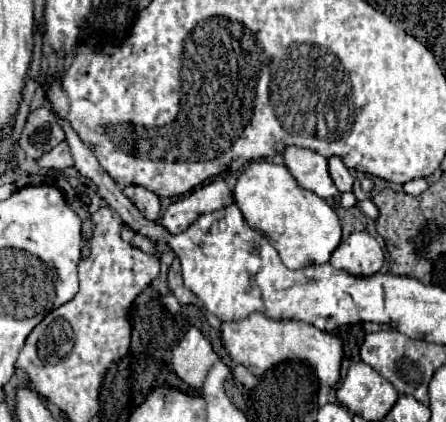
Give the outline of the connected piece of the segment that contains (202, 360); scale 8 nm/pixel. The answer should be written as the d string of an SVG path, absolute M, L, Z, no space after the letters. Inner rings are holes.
M190 327L184 339L172 351L174 373L190 387L200 389L208 375L208 369L218 361L210 341L196 329Z

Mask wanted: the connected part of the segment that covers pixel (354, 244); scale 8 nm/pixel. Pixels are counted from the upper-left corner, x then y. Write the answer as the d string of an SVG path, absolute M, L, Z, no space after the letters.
M362 231L352 233L346 241L342 241L332 253L330 263L350 275L368 277L380 271L384 265L384 253L372 235Z

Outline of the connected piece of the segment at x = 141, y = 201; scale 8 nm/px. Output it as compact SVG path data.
M130 185L124 189L124 195L140 209L140 213L148 221L158 221L160 219L160 199L152 191L140 185Z

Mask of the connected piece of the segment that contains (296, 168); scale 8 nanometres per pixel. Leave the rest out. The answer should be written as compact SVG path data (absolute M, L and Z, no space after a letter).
M288 147L282 153L284 165L296 179L302 189L308 189L324 199L332 199L338 195L336 185L328 173L328 159L316 151L302 147Z

